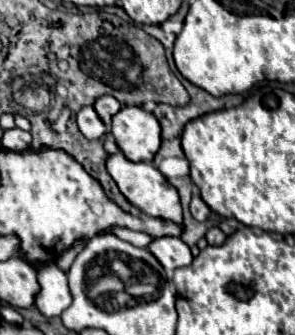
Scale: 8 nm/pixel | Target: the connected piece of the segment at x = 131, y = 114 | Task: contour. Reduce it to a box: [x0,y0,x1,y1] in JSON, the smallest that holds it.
[111,107,161,161]

